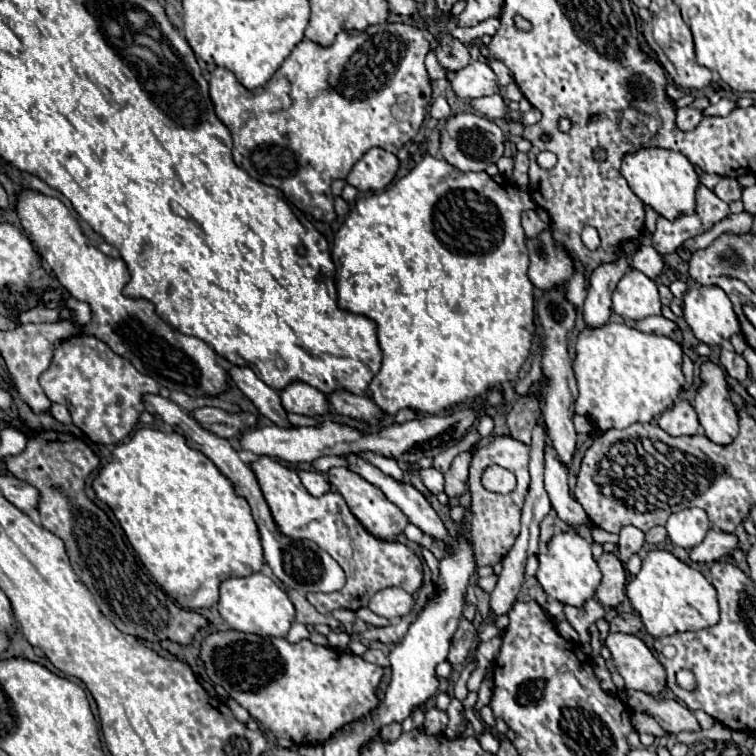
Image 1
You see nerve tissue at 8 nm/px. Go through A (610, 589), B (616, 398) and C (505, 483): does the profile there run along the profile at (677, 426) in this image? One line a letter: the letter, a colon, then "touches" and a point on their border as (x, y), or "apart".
A: apart
B: touches (666, 410)
C: apart

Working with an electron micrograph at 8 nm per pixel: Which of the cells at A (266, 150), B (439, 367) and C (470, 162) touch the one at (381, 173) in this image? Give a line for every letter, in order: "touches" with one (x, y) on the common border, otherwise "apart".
A: touches (365, 152)
B: touches (384, 188)
C: apart

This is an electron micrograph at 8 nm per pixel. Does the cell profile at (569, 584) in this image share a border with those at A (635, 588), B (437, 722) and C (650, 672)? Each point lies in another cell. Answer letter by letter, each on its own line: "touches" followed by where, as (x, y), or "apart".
A: apart
B: apart
C: apart

